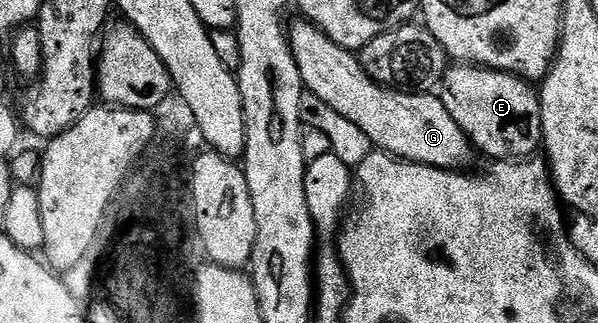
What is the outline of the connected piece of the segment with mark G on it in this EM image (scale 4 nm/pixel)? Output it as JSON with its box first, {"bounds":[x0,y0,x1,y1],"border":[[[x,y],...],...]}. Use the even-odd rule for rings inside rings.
{"bounds":[288,20,474,170],"border":[[[307,20],[291,23],[288,30],[288,42],[292,45],[292,55],[298,64],[298,72],[304,81],[305,91],[318,96],[319,100],[334,108],[335,112],[350,120],[357,128],[362,128],[368,137],[369,142],[377,151],[391,154],[392,157],[400,159],[402,162],[417,162],[423,166],[433,166],[439,170],[456,170],[464,168],[474,155],[474,147],[468,138],[454,124],[454,116],[446,112],[446,104],[435,93],[414,94],[411,92],[401,92],[396,88],[382,86],[374,81],[367,72],[364,71],[363,64],[353,51],[342,48],[330,40],[330,36],[323,34],[318,27],[313,26]]]}

